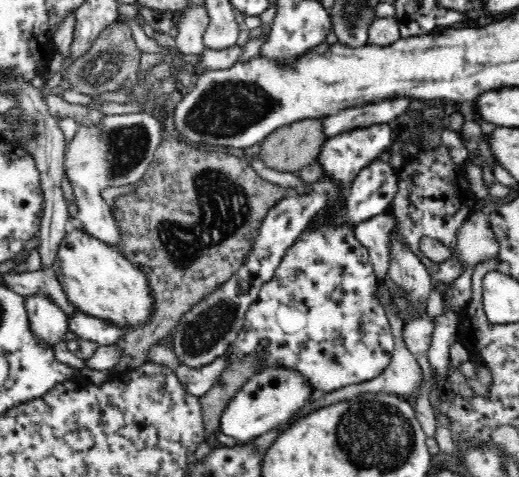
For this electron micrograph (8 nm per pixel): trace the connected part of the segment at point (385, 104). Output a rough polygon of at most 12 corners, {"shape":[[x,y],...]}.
{"shape":[[411,97],[388,98],[323,117],[324,136],[388,124],[411,109]]}

